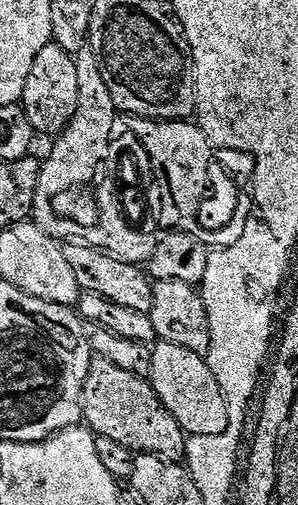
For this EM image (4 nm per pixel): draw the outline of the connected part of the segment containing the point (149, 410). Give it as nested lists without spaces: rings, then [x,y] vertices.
[[[96,358],[85,377],[83,419],[96,436],[117,441],[134,453],[157,455],[168,461],[184,458],[185,433],[167,412],[150,382],[105,358]]]

